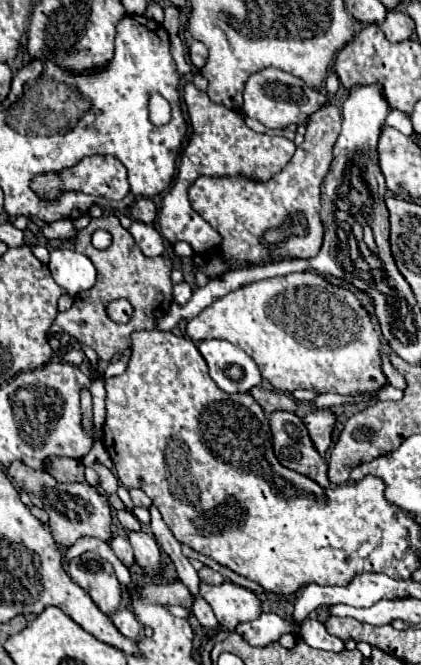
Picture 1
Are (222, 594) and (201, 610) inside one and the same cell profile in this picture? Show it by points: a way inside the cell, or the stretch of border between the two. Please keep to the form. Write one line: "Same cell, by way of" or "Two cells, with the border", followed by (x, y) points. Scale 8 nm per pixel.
Two cells, with the border (199, 595), (212, 608), (212, 611), (214, 612), (216, 619), (219, 621), (221, 629)

